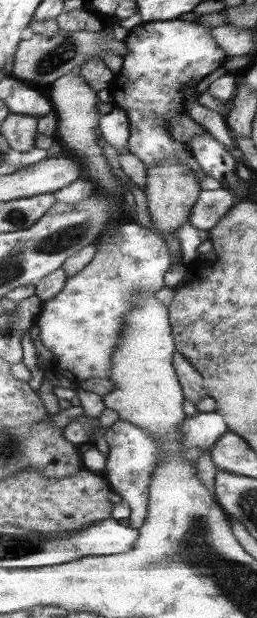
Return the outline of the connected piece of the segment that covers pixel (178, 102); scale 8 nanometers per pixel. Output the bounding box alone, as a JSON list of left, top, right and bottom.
[111,21,228,181]

